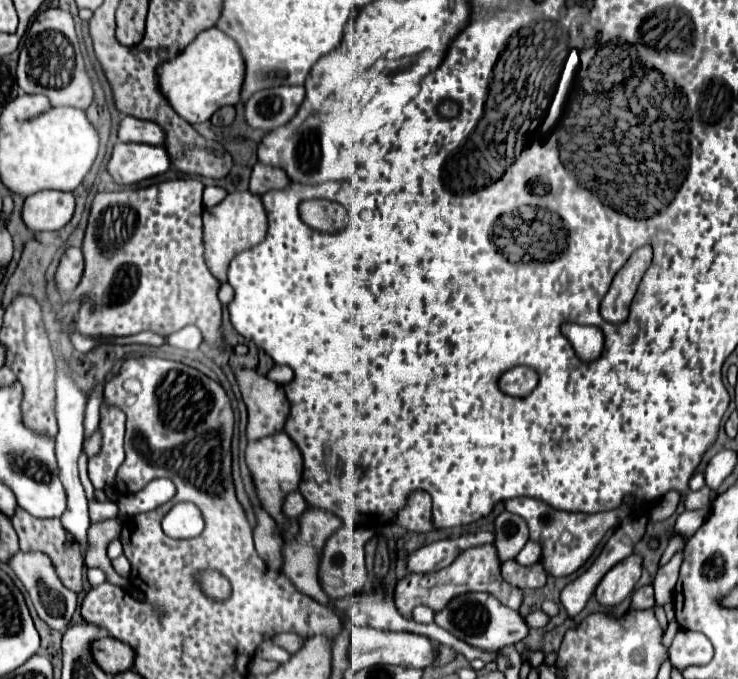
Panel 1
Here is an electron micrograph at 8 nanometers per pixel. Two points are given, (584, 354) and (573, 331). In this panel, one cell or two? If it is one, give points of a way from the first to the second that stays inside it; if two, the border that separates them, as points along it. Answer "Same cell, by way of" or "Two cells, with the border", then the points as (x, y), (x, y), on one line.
Same cell, by way of (577, 343)

